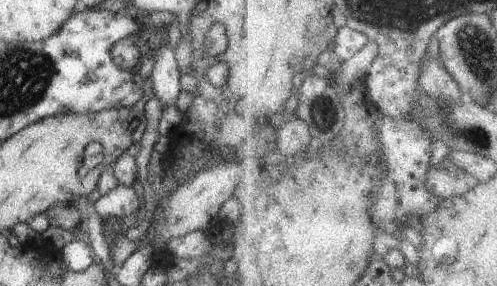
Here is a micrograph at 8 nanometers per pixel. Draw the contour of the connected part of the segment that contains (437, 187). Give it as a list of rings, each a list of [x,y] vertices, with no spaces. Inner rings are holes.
[[[454,159],[436,161],[429,174],[428,190],[441,198],[465,195],[476,188],[481,180],[473,173],[460,168]]]

